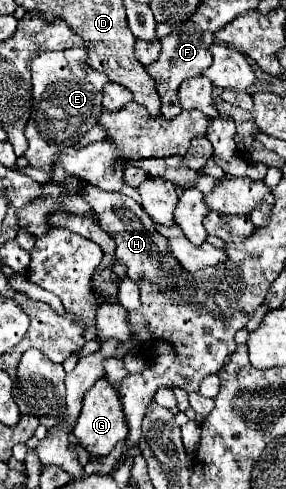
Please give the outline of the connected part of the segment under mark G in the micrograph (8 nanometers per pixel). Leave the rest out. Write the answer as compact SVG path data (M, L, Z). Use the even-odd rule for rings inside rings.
M100 378L88 392L82 404L82 412L78 418L78 424L74 428L74 436L78 438L78 442L82 444L82 448L88 454L98 454L98 456L108 456L110 450L116 446L118 440L126 438L128 428L124 422L124 412L122 412L122 404L120 398L116 394L116 390L112 388L112 384L104 378Z

